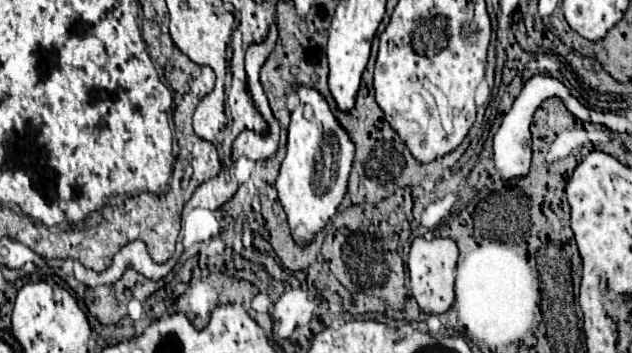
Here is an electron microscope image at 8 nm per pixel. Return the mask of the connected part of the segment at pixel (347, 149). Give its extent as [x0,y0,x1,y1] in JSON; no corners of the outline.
[276,86,354,246]

